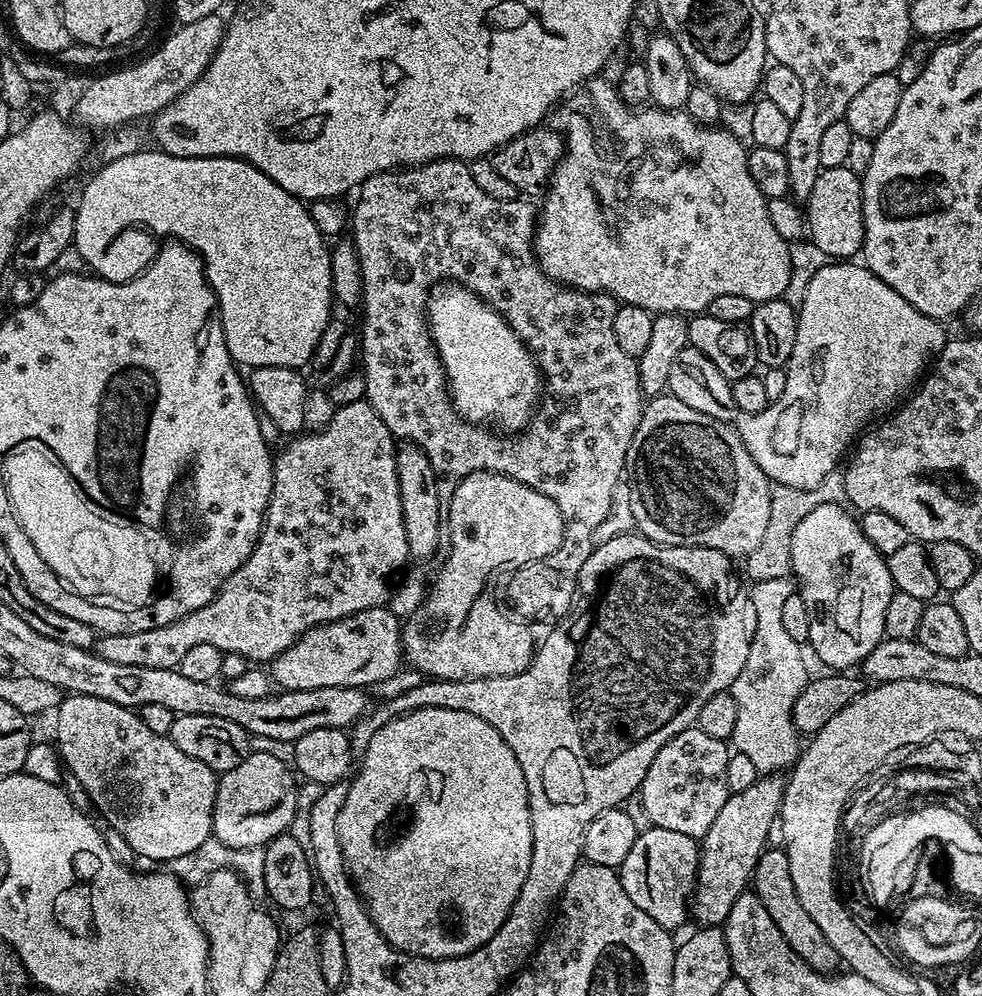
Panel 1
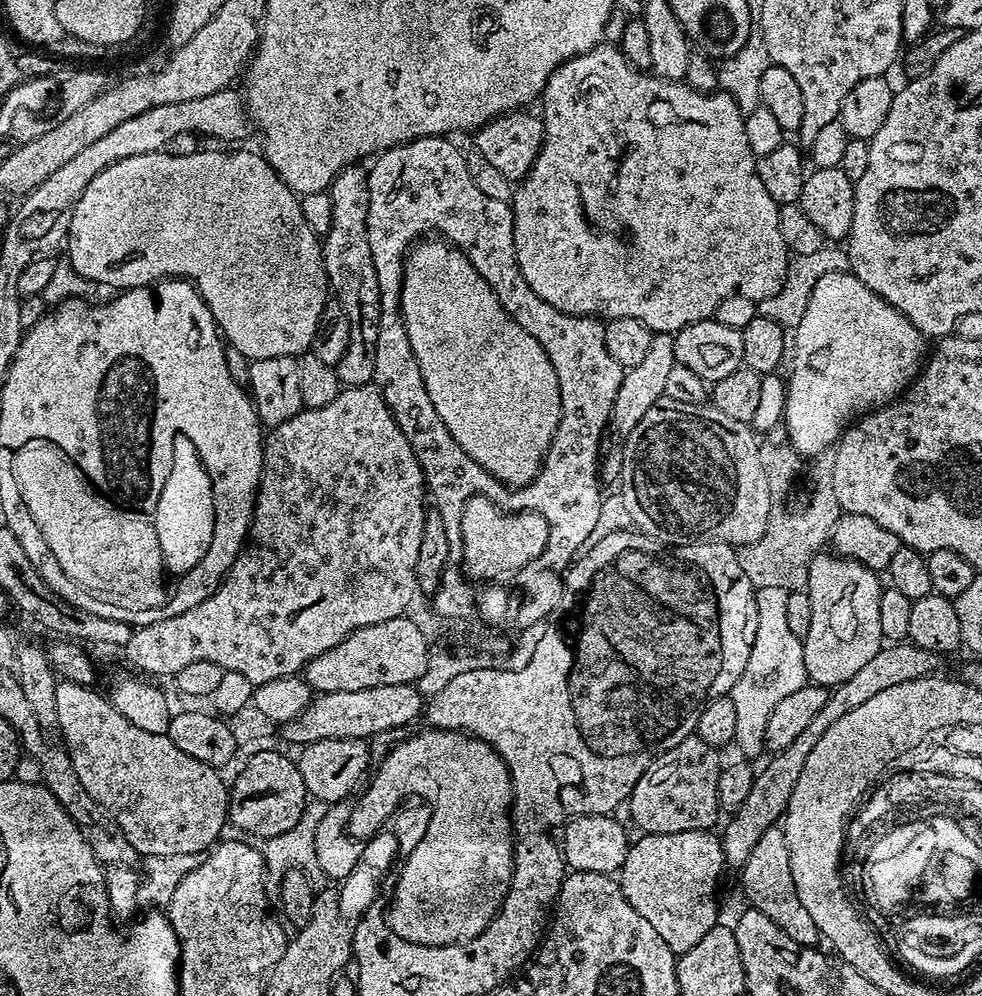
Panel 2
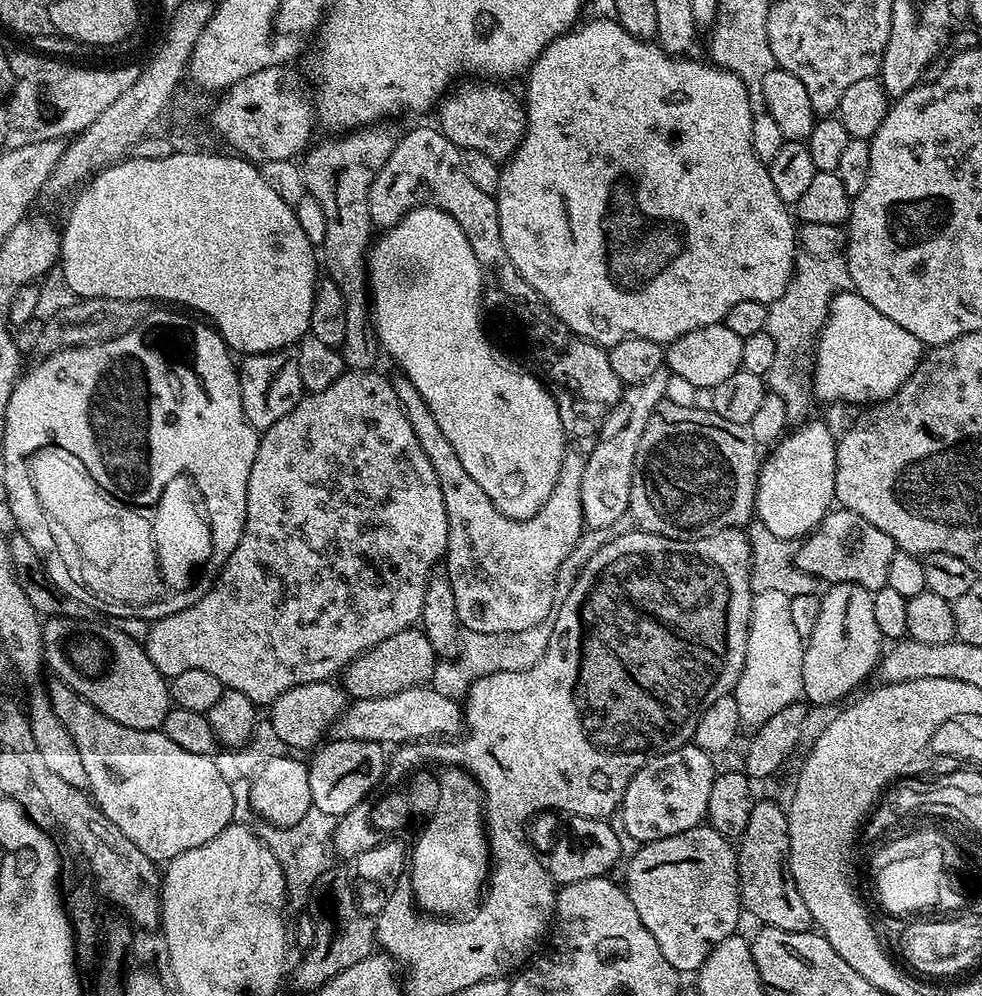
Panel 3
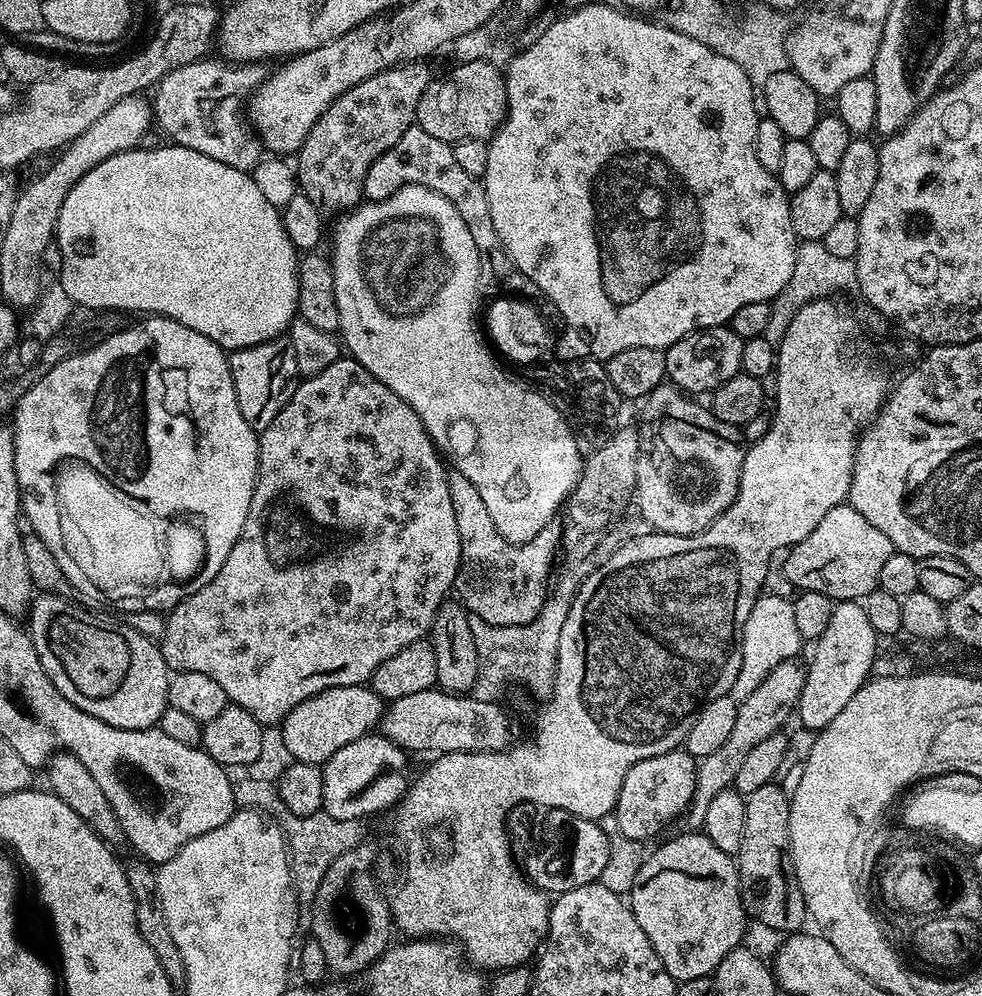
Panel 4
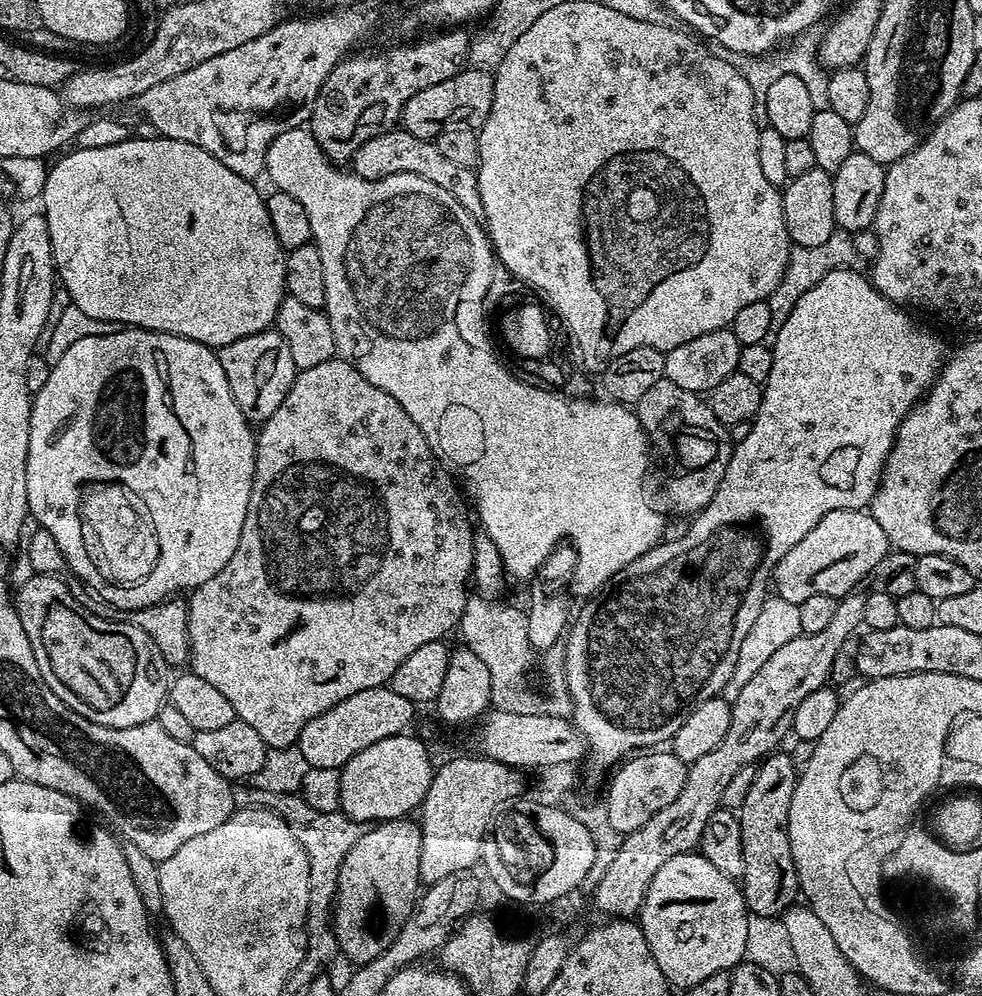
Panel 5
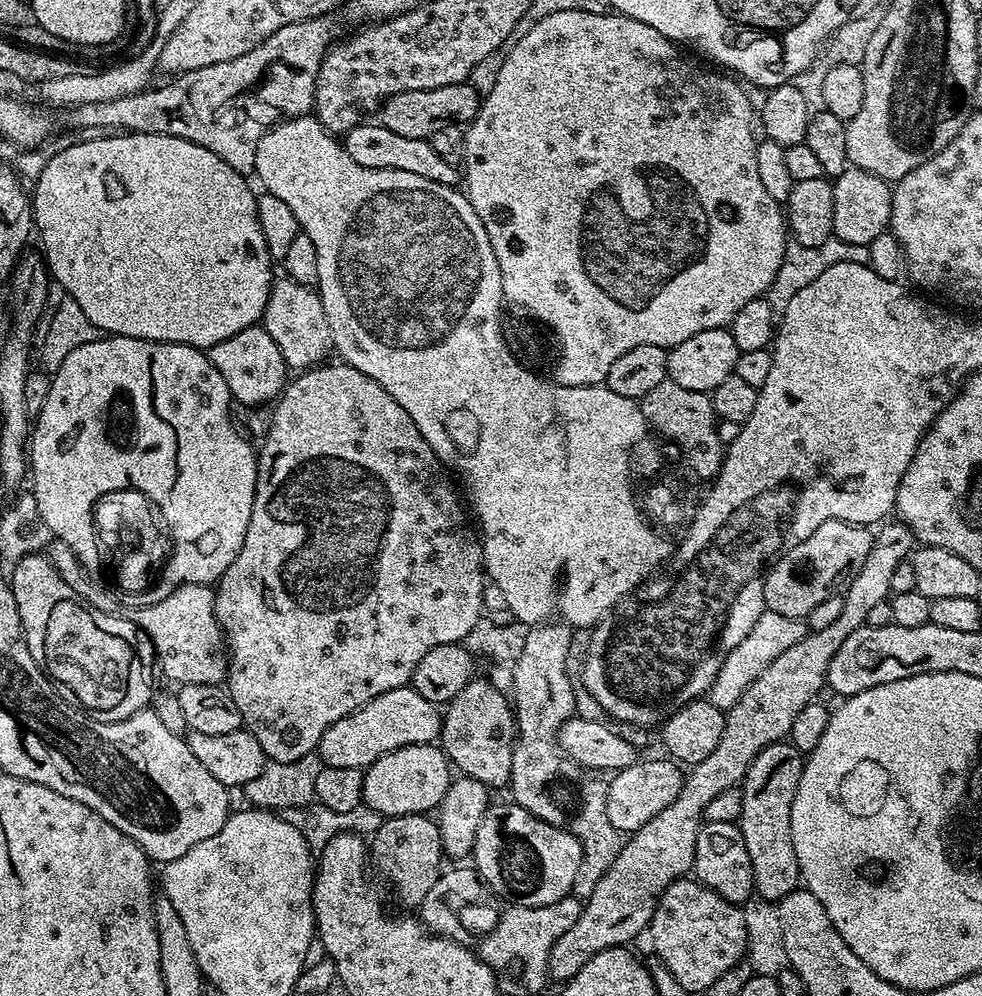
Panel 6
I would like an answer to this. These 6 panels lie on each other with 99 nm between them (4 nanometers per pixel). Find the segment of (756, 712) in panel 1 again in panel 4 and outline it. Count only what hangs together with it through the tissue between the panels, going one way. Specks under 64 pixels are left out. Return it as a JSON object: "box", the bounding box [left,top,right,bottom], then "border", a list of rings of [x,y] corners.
{"box":[731,594,802,701],"border":[[[761,594],[756,597],[754,606],[750,610],[750,618],[746,618],[746,626],[742,630],[742,666],[738,670],[738,678],[734,678],[731,695],[737,701],[745,700],[778,666],[787,660],[799,657],[802,641],[798,634],[798,626],[794,626],[794,606],[792,600],[786,596]]]}

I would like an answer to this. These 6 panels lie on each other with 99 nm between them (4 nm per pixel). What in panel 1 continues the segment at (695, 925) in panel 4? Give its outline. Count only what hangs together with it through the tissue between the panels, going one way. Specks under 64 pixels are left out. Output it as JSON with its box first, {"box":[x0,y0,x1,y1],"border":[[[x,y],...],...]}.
{"box":[618,827,700,930],"border":[[[645,827],[637,835],[630,854],[618,869],[622,890],[638,906],[638,910],[650,914],[658,926],[677,930],[690,920],[690,901],[696,890],[696,871],[700,861],[700,844],[697,837],[678,834],[678,830],[662,830]]]}

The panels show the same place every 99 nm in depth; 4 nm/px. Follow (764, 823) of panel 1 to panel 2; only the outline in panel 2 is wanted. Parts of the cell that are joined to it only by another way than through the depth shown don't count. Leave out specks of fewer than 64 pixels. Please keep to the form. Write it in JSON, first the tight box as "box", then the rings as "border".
{"box":[722,642,941,870],"border":[[[892,642],[881,647],[870,662],[851,677],[846,678],[846,682],[835,685],[829,691],[826,706],[818,710],[817,716],[806,725],[806,730],[786,746],[786,750],[775,753],[771,757],[772,761],[756,772],[754,786],[750,786],[750,798],[737,812],[731,813],[727,817],[728,825],[722,831],[722,843],[724,846],[724,863],[729,869],[739,870],[743,868],[746,858],[750,858],[750,850],[758,843],[758,838],[768,828],[773,827],[783,817],[784,811],[788,808],[790,794],[794,794],[794,786],[798,786],[798,778],[802,774],[802,766],[806,766],[806,758],[810,758],[814,751],[814,745],[838,722],[838,718],[843,718],[845,714],[850,714],[850,710],[864,705],[869,698],[874,698],[874,694],[882,694],[882,690],[890,690],[890,686],[902,686],[902,682],[920,680],[923,676],[930,676],[941,671],[941,653],[922,650],[917,644],[911,642]]]}

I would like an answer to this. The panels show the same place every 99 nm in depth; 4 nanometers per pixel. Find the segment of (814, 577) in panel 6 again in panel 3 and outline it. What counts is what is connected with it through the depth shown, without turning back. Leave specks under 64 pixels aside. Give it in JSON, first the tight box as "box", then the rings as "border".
{"box":[794,506,898,593],"border":[[[839,506],[829,510],[819,524],[803,537],[801,544],[804,545],[801,548],[799,545],[794,552],[794,563],[799,571],[829,585],[857,584],[871,593],[887,585],[890,558],[894,558],[898,551],[890,534],[882,534],[882,530],[866,522],[866,518]]]}

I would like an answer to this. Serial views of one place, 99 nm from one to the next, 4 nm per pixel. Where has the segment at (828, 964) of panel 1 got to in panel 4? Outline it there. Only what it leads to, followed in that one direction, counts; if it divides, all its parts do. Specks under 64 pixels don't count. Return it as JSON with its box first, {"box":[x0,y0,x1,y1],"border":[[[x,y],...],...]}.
{"box":[738,782,809,934],"border":[[[773,782],[754,790],[744,801],[746,826],[742,830],[742,846],[738,853],[740,897],[745,913],[760,924],[783,934],[795,934],[809,919],[798,878],[792,869],[792,853],[788,843],[790,796]]]}

